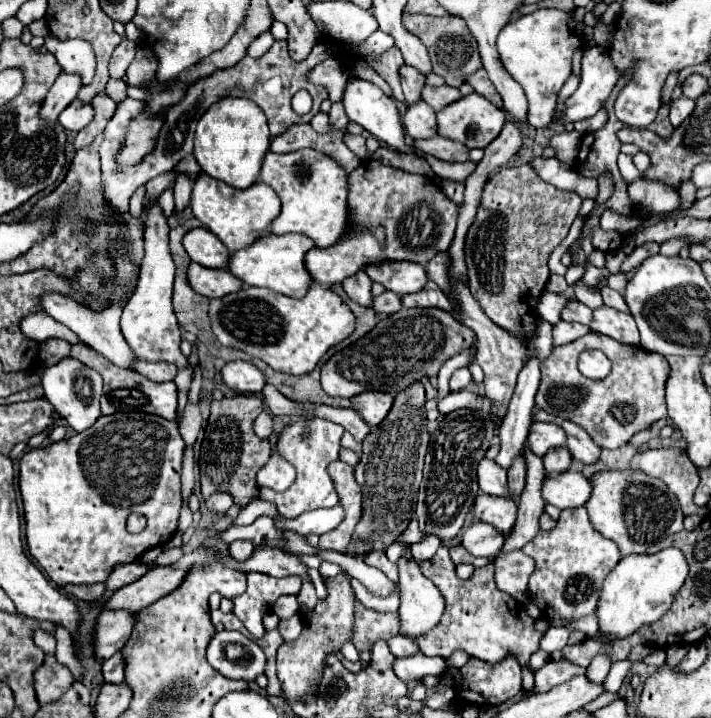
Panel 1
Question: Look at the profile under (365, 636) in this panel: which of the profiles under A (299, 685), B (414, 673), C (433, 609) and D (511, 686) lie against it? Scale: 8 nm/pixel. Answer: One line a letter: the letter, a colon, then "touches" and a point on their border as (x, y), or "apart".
A: touches (353, 620)
B: apart
C: touches (398, 620)
D: apart

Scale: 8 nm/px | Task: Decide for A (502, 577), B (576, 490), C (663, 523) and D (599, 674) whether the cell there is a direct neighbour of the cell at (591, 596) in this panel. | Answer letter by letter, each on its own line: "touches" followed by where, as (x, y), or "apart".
A: touches (531, 573)
B: touches (572, 508)
C: touches (600, 532)
D: apart

